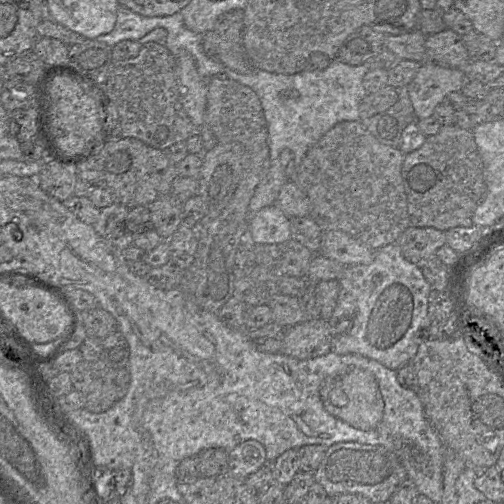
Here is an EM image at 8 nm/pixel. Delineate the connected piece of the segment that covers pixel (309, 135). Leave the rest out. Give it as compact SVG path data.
M332 59L331 63L323 70L313 70L313 71L304 70L296 74L276 74L276 73L270 73L270 72L264 71L264 70L251 70L246 74L241 74L231 69L225 69L223 76L233 79L251 88L256 93L256 95L258 96L261 102L264 115L267 121L268 145L269 145L269 155L270 155L271 162L278 161L279 155L283 149L289 149L294 154L294 165L295 165L295 171L296 171L296 169L301 164L303 158L305 157L306 153L319 141L319 139L322 136L324 136L336 124L343 121L359 121L360 103L363 97L367 94L363 87L363 77L368 71L369 69L366 67L366 65L362 64L357 66L351 66L343 62L340 62L339 60Z

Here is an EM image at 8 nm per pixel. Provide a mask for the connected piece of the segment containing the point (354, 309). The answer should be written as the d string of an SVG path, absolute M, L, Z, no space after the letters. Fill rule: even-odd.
M394 243L374 250L374 258L369 264L345 266L338 281L340 291L337 304L328 320L331 326L331 351L340 355L358 354L395 371L411 363L431 324L428 313L431 286L420 267L408 261Z

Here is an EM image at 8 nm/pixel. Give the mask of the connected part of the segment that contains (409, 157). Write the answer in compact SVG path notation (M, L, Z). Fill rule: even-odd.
M457 125L441 126L438 133L427 136L418 149L405 154L402 179L407 197L410 226L432 227L444 232L455 227L471 227L474 211L486 192L483 164L472 131L459 128Z

